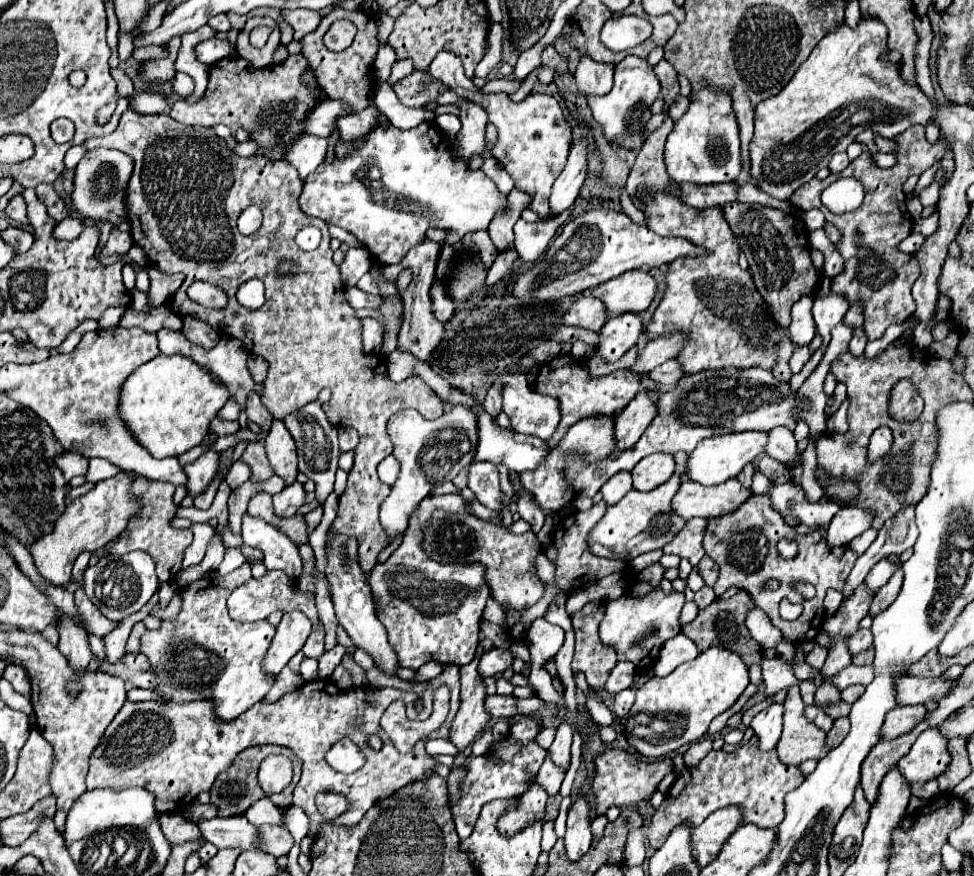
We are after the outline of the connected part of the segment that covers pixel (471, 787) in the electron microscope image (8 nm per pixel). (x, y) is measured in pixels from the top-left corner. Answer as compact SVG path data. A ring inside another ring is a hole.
M519 719L511 725L511 731L509 731L509 737L513 737L515 741L521 741L523 743L523 749L513 755L511 761L507 763L493 763L489 761L485 755L483 757L467 757L463 763L467 765L469 773L467 773L467 779L465 783L461 785L461 799L451 805L451 811L453 811L453 817L455 817L455 825L457 825L457 833L461 839L467 839L473 831L473 825L479 817L479 811L485 803L493 801L495 797L501 799L501 797L519 797L523 795L525 791L525 781L529 779L529 775L537 773L537 769L541 767L547 751L541 749L533 737L541 731L541 725L535 721L535 719Z

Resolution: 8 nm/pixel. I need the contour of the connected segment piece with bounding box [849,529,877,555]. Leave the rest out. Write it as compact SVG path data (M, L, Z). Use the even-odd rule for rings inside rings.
M869 529L867 533L863 533L863 535L859 535L857 539L853 539L853 541L849 543L849 547L851 547L857 555L863 555L865 549L873 543L875 537L877 537L877 529Z

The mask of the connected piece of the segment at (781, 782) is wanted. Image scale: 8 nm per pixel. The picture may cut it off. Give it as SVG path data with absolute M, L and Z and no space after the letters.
M757 737L743 743L733 753L713 749L697 767L687 767L671 785L667 799L657 807L651 819L647 839L651 847L659 849L673 831L673 827L681 821L689 819L691 825L697 827L713 811L729 805L741 807L743 823L755 823L759 827L777 827L785 819L785 795L797 789L803 781L805 775L801 773L801 769L797 765L785 765L779 759L777 749L761 753Z

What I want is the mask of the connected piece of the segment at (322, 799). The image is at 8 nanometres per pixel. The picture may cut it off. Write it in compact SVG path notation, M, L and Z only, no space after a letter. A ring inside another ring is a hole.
M319 793L317 795L317 809L323 817L335 819L335 817L339 817L339 813L349 809L349 801L345 801L345 797L341 797L337 793Z

